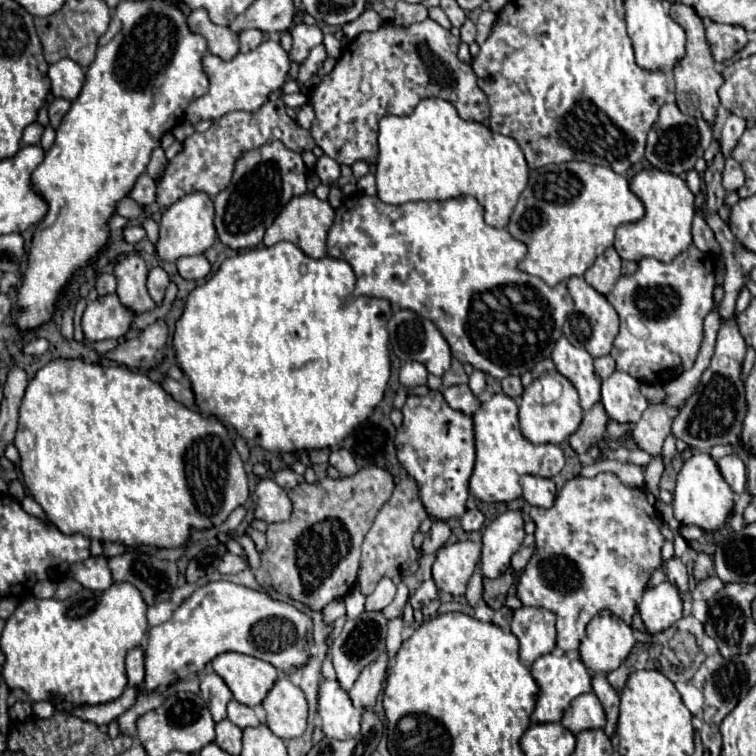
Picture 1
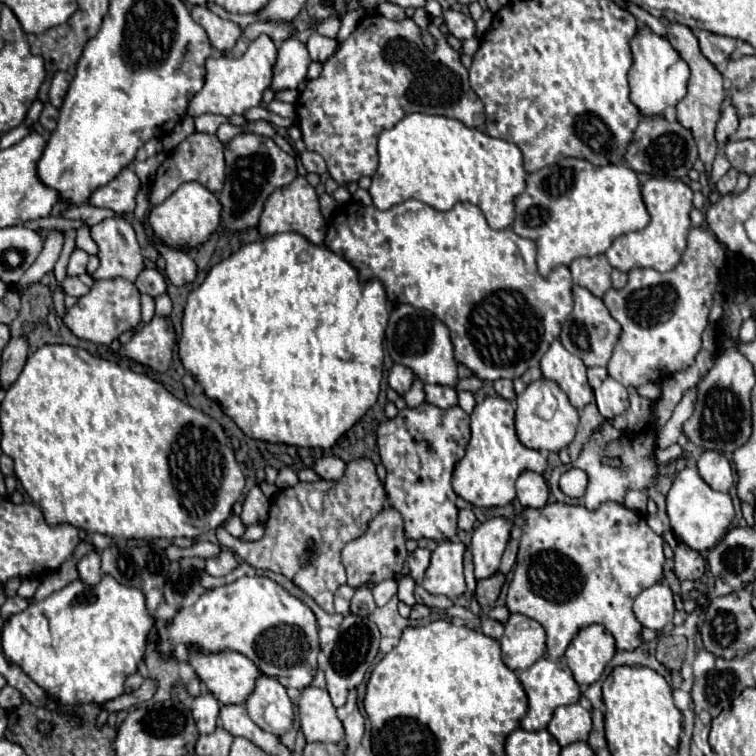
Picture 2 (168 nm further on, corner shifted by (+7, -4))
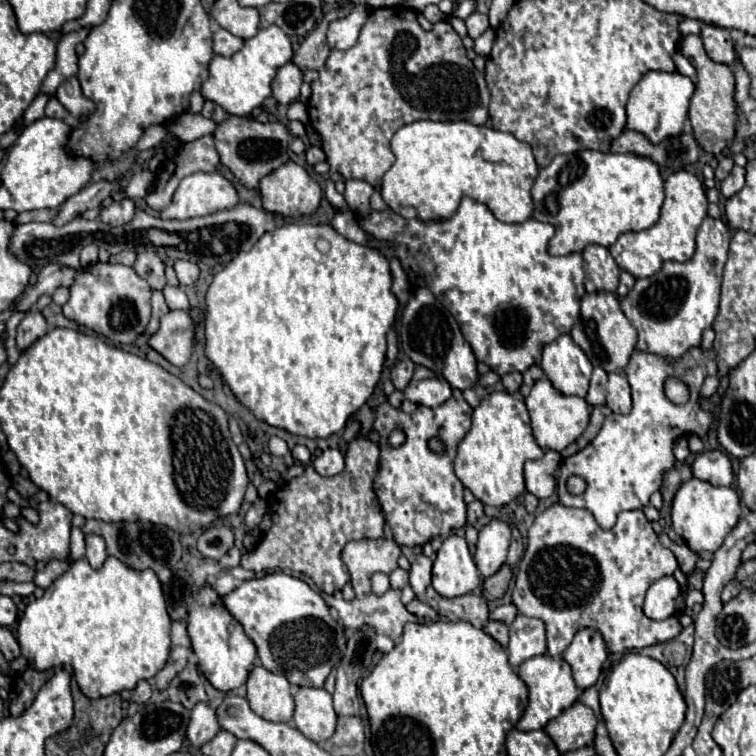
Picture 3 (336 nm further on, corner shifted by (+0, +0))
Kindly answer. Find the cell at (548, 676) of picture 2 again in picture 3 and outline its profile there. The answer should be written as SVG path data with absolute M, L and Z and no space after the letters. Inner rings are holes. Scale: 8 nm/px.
M549 655L533 657L533 659L525 661L523 665L519 665L517 675L525 681L525 685L529 689L529 703L517 723L519 731L543 729L549 719L557 717L563 709L571 707L579 697L579 691L575 687L573 675L571 675L571 667L561 657L549 657Z

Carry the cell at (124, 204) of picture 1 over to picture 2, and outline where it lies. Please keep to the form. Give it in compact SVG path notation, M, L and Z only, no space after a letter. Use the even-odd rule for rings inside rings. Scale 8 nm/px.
M70 205L66 211L64 211L64 217L70 217L70 219L82 219L88 227L94 227L98 225L100 221L108 219L108 217L114 217L116 213L112 213L110 209L104 209L104 207L92 207L92 205Z

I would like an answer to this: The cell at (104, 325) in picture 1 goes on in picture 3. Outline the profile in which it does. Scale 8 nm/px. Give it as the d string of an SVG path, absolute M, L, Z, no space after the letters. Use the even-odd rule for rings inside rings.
M101 261L81 267L73 285L69 287L69 293L71 297L63 305L63 315L79 325L85 325L101 337L111 339L115 345L135 343L149 323L151 287L133 271L133 267Z

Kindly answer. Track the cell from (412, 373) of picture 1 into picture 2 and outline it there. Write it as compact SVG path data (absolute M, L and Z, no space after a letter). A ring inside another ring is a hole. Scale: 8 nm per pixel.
M394 365L392 371L390 371L388 381L390 381L390 387L392 387L394 391L398 391L400 395L404 395L404 393L412 387L414 371L408 369L408 367L404 367L404 365Z

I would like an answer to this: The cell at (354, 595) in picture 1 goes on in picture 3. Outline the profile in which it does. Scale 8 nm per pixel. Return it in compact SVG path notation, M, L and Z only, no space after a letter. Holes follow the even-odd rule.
M375 573L371 579L371 587L373 593L385 593L389 589L389 577L385 573Z

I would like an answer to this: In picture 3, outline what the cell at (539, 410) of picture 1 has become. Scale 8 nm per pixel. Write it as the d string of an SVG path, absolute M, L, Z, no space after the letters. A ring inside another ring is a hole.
M539 379L535 382L529 397L525 399L529 417L531 417L531 427L535 433L537 443L541 449L555 449L563 451L567 445L571 445L585 429L589 423L589 405L585 399L575 397L575 395L563 395L559 393L549 379Z

